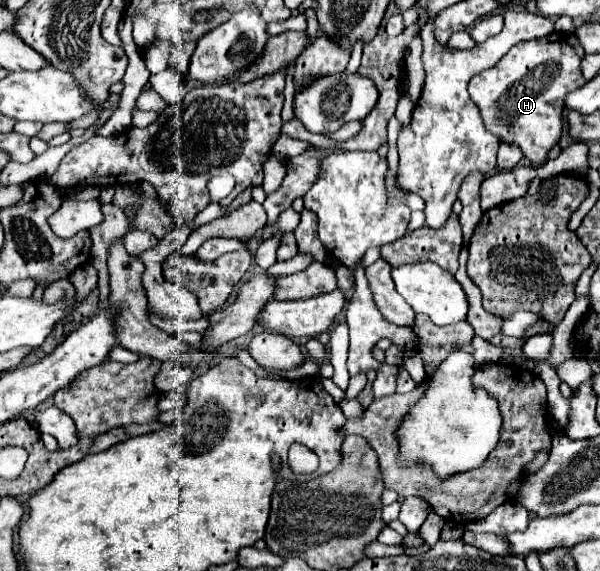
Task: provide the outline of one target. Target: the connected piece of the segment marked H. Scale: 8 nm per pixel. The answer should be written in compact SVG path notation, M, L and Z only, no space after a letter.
M550 33L542 39L520 41L514 45L500 61L498 61L498 83L470 83L468 91L476 107L480 109L484 127L496 135L502 143L514 143L522 149L522 155L530 165L542 167L548 161L548 151L558 143L564 127L564 99L568 93L580 89L584 85L584 77L580 73L580 61L584 57L584 49L580 47L574 33Z

